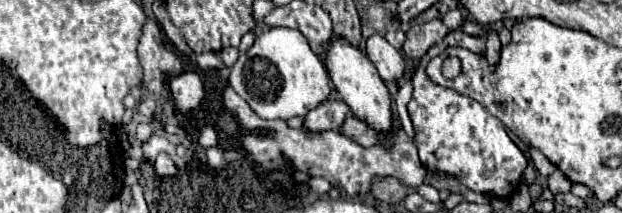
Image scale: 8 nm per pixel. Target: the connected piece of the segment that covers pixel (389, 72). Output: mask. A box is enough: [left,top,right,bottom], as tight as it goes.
[366,34,404,82]

